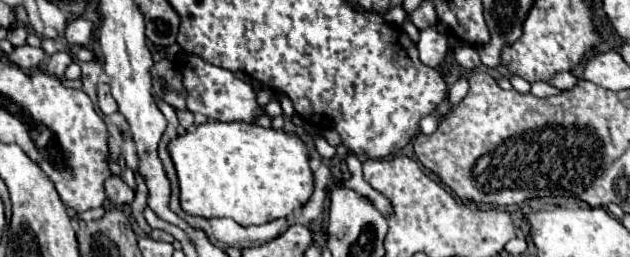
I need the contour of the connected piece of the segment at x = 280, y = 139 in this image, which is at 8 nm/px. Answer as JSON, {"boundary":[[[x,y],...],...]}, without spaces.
{"boundary":[[[208,121],[168,143],[178,181],[180,203],[190,215],[230,217],[236,223],[264,225],[302,207],[314,189],[308,147],[296,133],[264,129],[244,121]]]}

